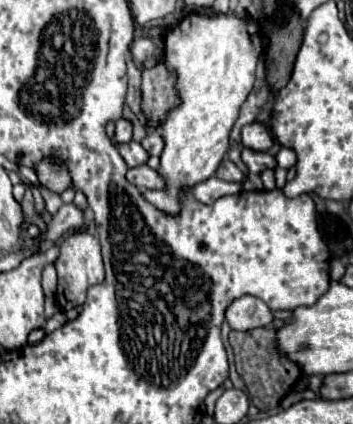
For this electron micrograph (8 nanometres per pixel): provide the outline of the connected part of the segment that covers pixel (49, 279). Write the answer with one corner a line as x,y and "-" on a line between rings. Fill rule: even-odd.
47,265
47,267
43,269
43,291
45,291
45,295
47,295
47,297
53,297
55,287
57,287
55,267
53,267
53,265

